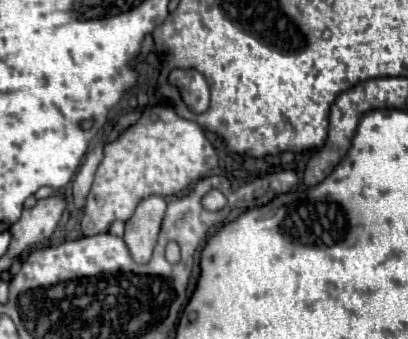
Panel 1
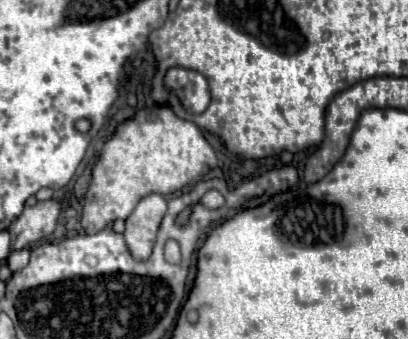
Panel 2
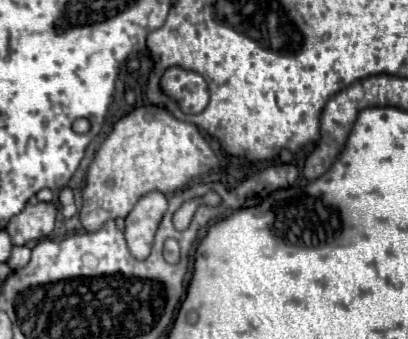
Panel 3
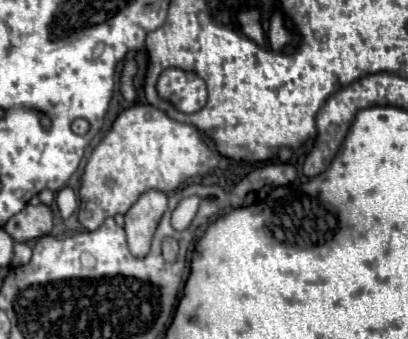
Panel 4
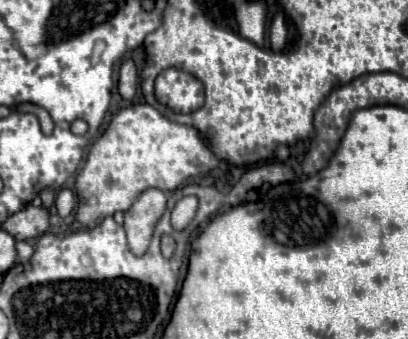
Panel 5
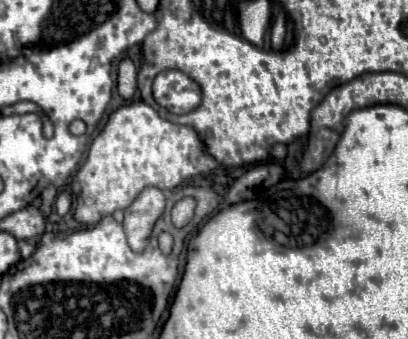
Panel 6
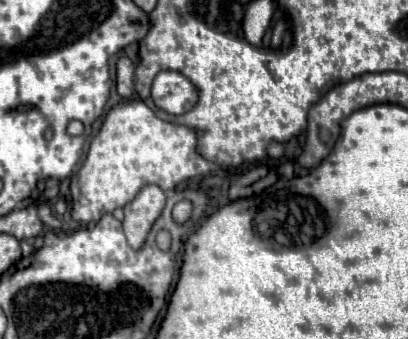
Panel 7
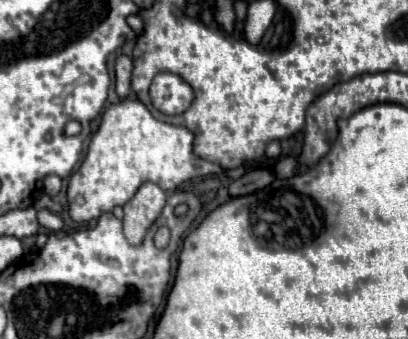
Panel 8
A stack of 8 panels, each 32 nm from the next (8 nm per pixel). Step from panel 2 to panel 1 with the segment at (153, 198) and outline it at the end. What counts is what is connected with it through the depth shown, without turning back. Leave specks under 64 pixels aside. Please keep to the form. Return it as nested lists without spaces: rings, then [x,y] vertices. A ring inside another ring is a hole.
[[[150,196],[142,200],[134,216],[126,222],[124,242],[138,264],[146,264],[158,242],[160,224],[166,212],[166,200],[162,196]]]

